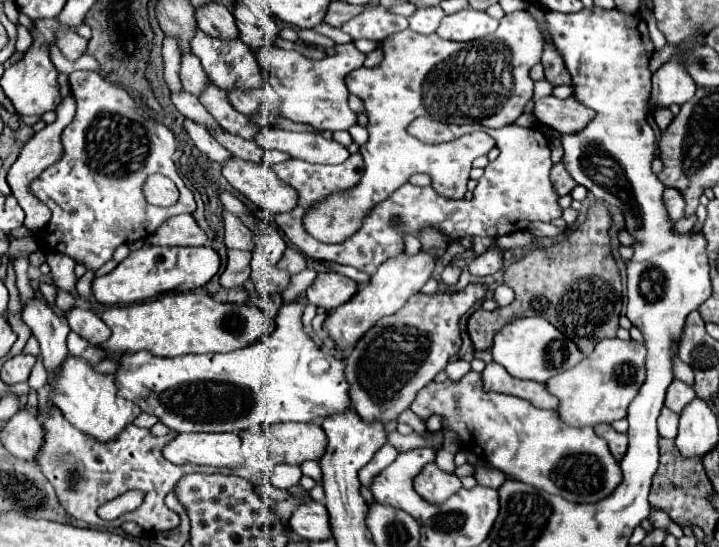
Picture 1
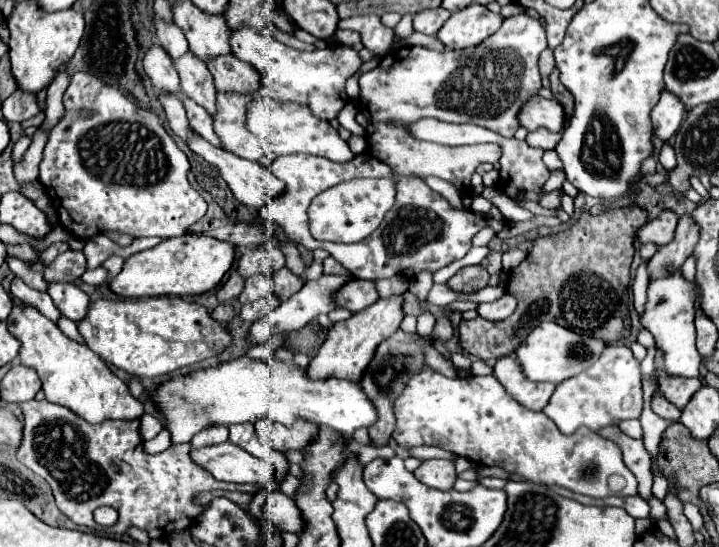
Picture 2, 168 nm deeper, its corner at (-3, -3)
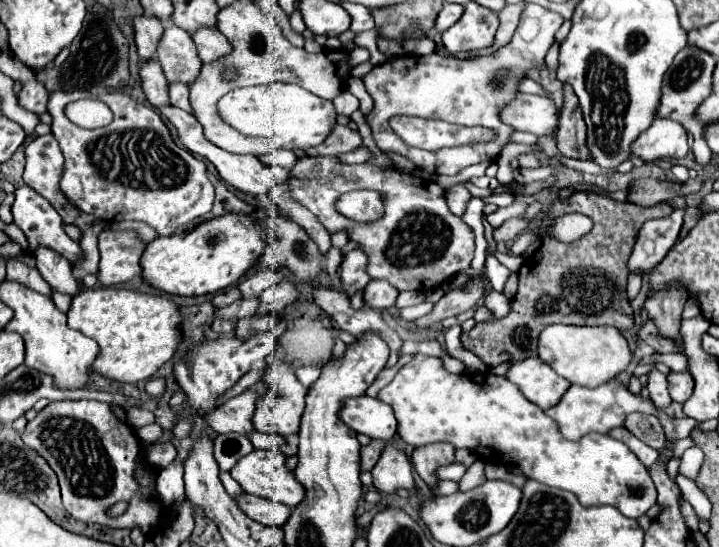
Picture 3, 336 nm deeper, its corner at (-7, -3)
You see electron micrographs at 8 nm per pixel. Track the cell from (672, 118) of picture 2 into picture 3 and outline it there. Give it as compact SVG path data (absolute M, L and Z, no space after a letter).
M654 119L654 123L632 143L632 155L642 161L656 161L662 157L680 159L686 153L686 131L682 125L676 125L676 121Z

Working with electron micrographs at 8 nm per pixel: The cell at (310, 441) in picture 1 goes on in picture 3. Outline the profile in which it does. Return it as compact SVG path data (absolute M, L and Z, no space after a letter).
M274 359L268 363L262 381L268 383L268 391L256 401L256 411L252 415L252 425L262 433L280 433L282 437L292 437L298 433L298 425L304 413L304 397L308 389L298 381L294 367L282 359Z

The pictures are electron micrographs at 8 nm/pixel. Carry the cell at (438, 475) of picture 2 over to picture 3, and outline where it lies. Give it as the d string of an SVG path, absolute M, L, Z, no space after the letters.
M428 443L428 445L420 445L414 447L412 451L412 465L418 471L418 475L430 485L434 487L438 483L434 471L440 465L452 463L454 461L454 445L452 443Z

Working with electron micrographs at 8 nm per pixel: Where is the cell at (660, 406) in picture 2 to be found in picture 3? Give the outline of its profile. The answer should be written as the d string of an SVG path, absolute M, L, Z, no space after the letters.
M650 369L648 371L648 385L646 389L650 391L650 399L656 407L668 407L672 403L670 395L668 395L668 381L666 375L660 373L658 369Z

